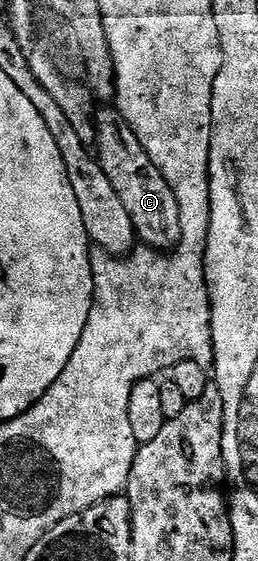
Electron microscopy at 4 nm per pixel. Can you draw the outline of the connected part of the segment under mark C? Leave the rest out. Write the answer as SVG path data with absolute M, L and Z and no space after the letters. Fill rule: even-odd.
M113 106L98 107L95 113L97 138L95 155L103 166L103 174L107 174L112 188L123 201L127 215L131 217L131 226L135 226L137 239L144 247L154 250L173 250L181 241L181 219L179 218L179 202L175 198L175 190L159 174L159 166L151 162L149 151L140 135L131 130L131 126L122 118Z

